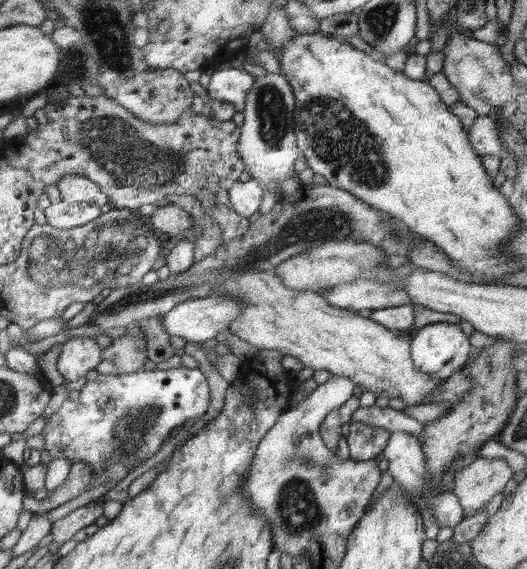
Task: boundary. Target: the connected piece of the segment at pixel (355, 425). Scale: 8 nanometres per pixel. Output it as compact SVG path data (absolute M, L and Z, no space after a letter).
M351 421L345 439L348 441L352 460L369 461L386 449L387 442L390 441L390 433L380 427Z

